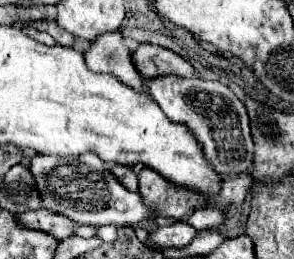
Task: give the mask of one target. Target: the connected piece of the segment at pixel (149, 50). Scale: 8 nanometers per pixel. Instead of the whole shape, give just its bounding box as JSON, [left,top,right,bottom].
[134,44,194,80]

